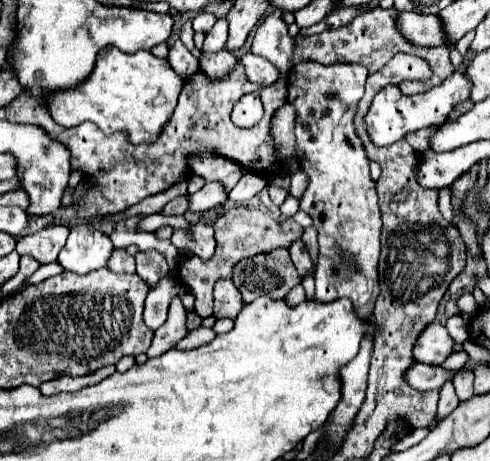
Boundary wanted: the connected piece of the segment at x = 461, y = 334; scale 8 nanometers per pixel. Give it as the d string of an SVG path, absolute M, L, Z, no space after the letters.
M461 315L449 317L447 323L445 323L445 327L447 327L447 331L449 331L449 337L453 337L455 343L463 343L463 341L467 341L469 333L467 333L467 325L465 325L465 321L463 321Z

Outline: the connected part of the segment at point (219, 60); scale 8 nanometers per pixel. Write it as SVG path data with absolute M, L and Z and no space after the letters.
M221 49L217 53L205 53L205 51L201 51L201 57L199 57L201 69L207 75L211 75L213 79L219 79L221 75L229 73L229 67L235 67L235 61L237 59L227 49Z

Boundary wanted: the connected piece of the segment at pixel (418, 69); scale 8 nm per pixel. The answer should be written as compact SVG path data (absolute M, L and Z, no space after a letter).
M405 53L395 55L381 71L369 75L367 85L365 85L367 87L365 95L361 97L361 101L357 105L357 113L355 113L357 133L359 133L359 119L365 117L375 93L379 93L385 85L399 85L401 81L405 80L425 81L425 79L429 79L429 75L431 75L431 69L429 69L427 61L419 59L415 55L405 55Z

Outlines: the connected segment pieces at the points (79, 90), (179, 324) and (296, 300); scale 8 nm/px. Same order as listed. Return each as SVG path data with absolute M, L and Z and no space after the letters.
M105 47L97 55L93 73L85 83L67 91L49 93L45 107L51 119L65 129L91 121L107 135L125 131L131 143L149 143L161 135L163 125L173 115L183 83L165 59L157 59L149 51L129 55L117 47Z
M179 297L173 299L171 303L171 309L169 309L169 317L165 321L163 327L159 327L155 331L155 337L153 337L153 343L151 347L147 349L147 357L159 357L163 355L165 351L173 349L187 333L185 329L185 321L187 321L187 311L181 303Z
M297 285L293 291L289 291L289 293L285 295L285 303L287 303L289 307L297 307L297 305L299 305L303 299L305 299L303 285Z

